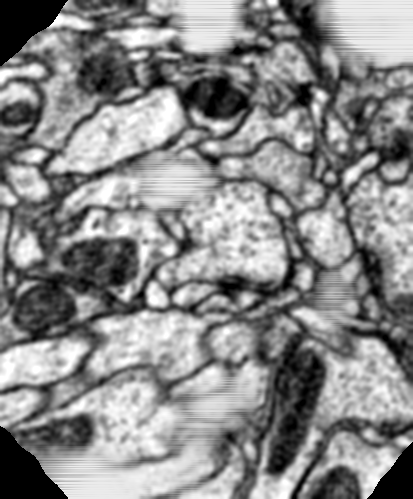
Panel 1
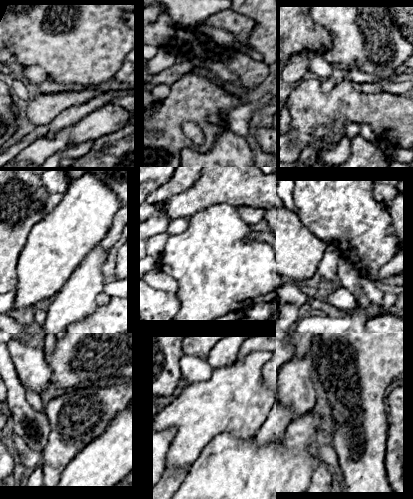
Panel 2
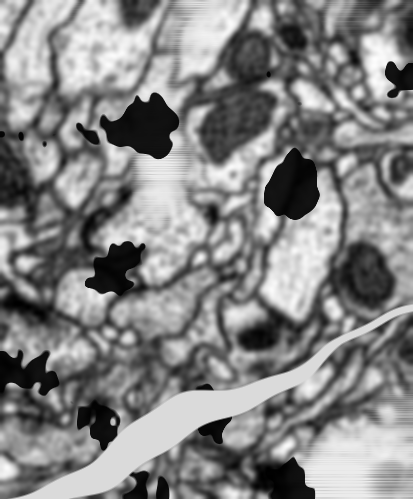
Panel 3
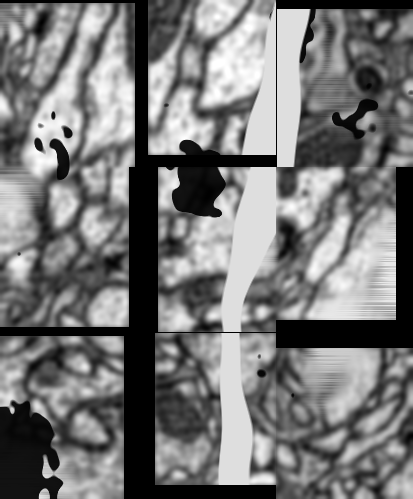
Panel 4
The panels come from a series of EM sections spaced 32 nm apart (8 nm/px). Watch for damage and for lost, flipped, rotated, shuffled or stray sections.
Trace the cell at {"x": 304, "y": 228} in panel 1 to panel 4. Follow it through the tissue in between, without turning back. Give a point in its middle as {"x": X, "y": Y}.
{"x": 122, "y": 315}

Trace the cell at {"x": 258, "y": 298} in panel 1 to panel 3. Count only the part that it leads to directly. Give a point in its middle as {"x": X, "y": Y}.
{"x": 111, "y": 200}

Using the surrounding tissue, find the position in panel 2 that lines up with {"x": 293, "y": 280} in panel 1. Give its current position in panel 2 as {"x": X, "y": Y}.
{"x": 283, "y": 302}

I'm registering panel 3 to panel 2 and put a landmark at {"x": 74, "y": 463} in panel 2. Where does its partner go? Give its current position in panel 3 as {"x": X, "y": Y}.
{"x": 243, "y": 12}

